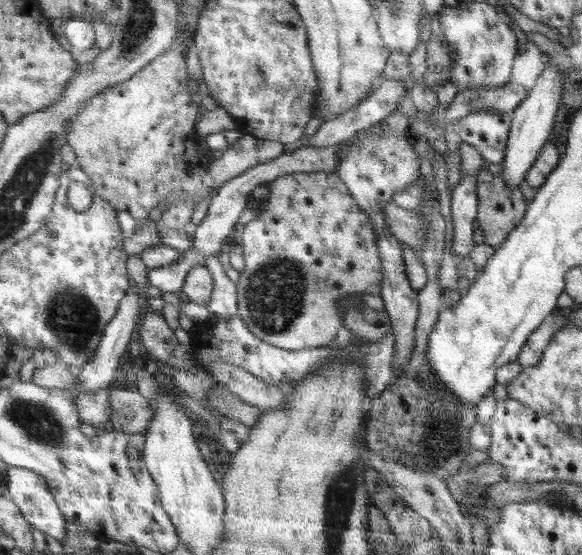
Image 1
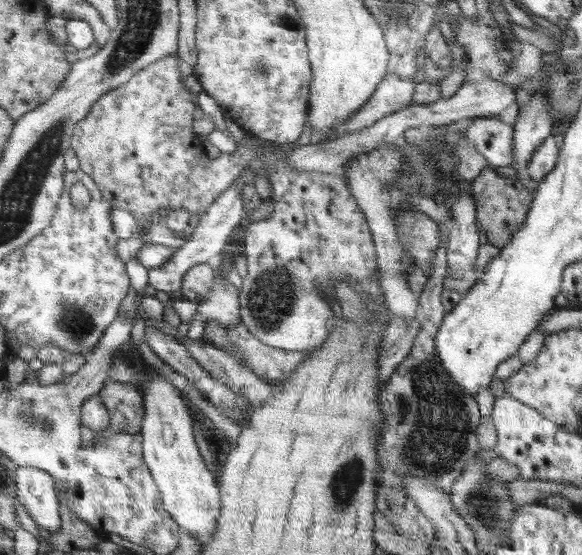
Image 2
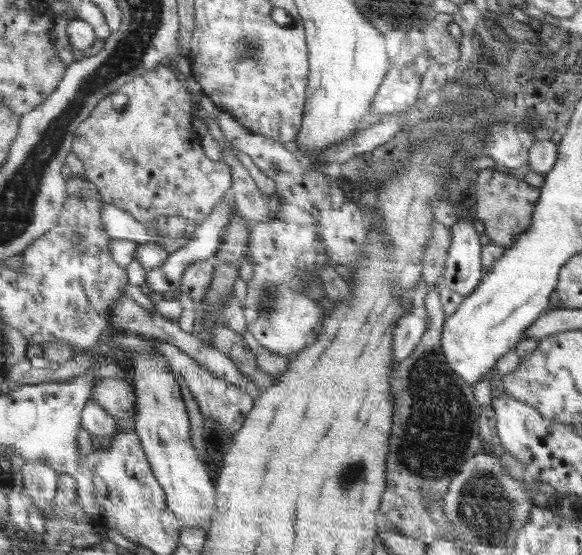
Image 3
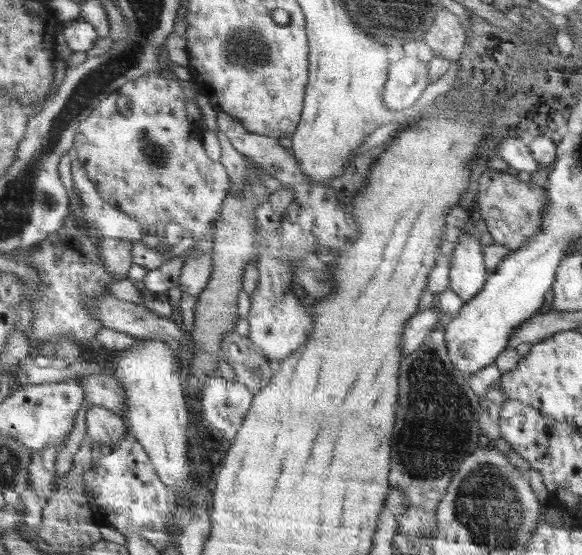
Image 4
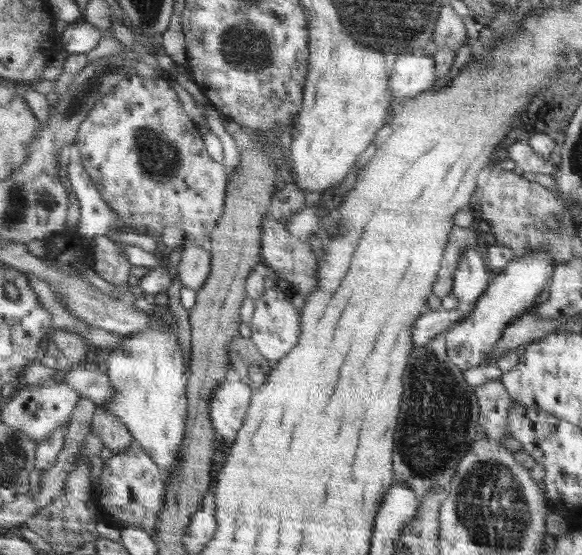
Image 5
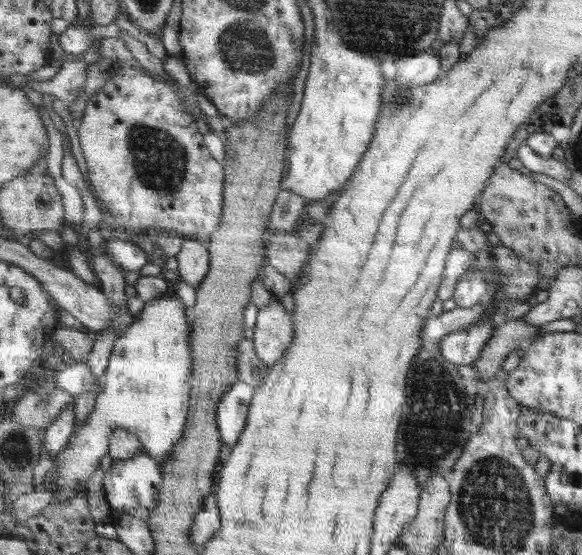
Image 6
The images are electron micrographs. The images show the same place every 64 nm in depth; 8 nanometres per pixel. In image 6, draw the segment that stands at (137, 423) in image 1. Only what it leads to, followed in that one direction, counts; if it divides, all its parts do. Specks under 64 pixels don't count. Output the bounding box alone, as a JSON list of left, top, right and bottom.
[57,364,105,396]

